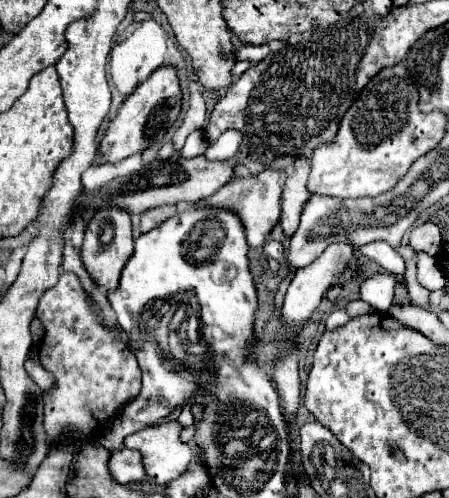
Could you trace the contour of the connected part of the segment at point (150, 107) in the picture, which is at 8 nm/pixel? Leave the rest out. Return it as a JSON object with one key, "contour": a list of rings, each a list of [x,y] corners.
{"contour":[[[172,66],[158,68],[148,76],[146,82],[142,82],[122,104],[114,120],[110,120],[106,134],[100,142],[100,154],[108,164],[118,164],[120,160],[144,152],[148,146],[158,144],[166,130],[176,122],[180,114],[180,86],[178,76]]]}

